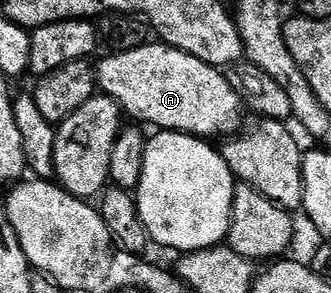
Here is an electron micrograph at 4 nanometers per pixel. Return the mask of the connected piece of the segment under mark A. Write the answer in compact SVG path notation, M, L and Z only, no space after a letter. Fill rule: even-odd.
M148 42L128 52L112 51L110 55L97 64L97 88L102 95L112 96L124 113L130 119L131 116L135 119L132 121L142 122L144 125L156 124L156 129L164 132L183 132L186 136L200 138L226 137L229 133L238 131L244 123L243 101L233 90L233 86L229 86L226 75L211 64L201 62L201 58L193 58L193 54L185 54L162 42Z

